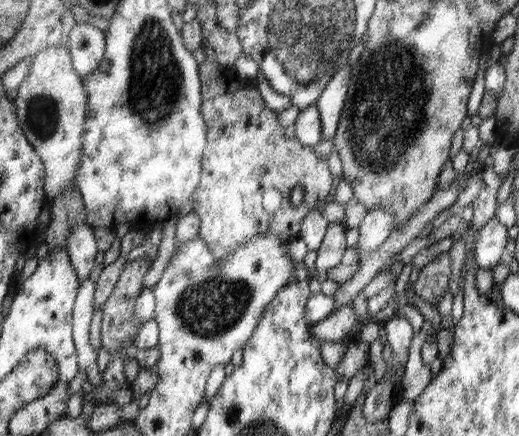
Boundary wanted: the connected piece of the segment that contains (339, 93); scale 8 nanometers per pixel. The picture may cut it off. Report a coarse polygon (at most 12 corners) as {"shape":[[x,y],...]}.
{"shape":[[349,66],[317,99],[322,141],[335,137],[347,99]]}

